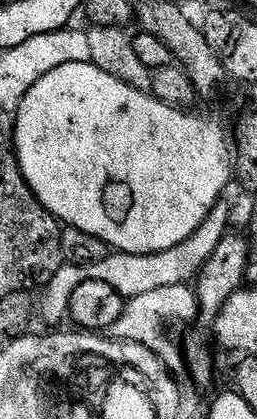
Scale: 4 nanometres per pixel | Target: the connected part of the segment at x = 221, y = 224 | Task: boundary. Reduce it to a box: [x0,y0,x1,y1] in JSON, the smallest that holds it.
[38,206,229,326]

